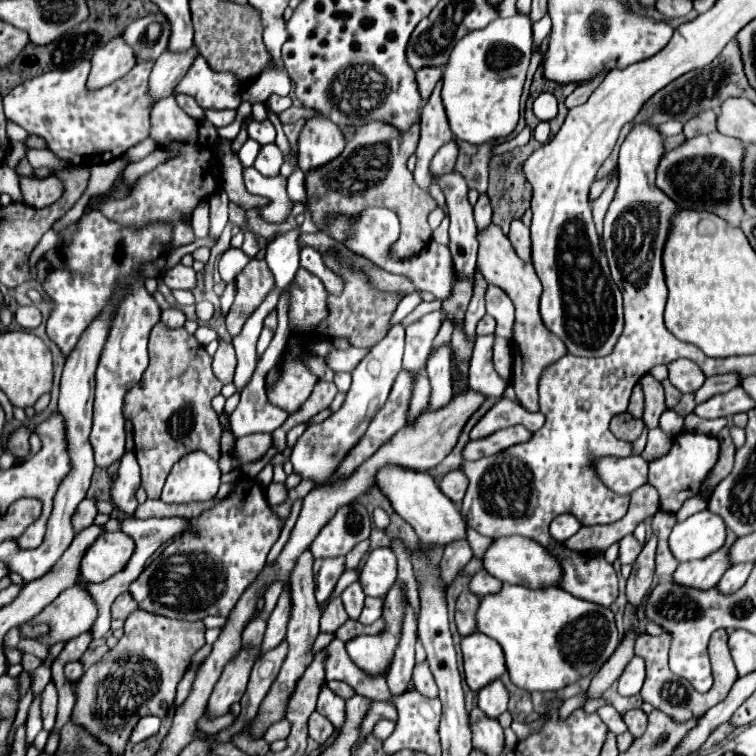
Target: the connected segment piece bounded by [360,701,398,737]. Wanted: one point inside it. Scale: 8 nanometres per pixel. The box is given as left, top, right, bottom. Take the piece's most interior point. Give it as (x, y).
(380, 709)

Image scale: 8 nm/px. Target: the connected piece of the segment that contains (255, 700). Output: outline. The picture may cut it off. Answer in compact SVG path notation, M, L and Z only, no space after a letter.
M282 641L276 649L268 651L266 655L260 655L254 669L252 669L252 675L250 675L250 681L248 681L248 689L246 693L242 695L240 703L242 703L242 715L238 715L236 723L224 731L220 731L218 735L214 735L216 739L220 741L230 741L230 737L238 731L244 729L244 723L246 721L252 721L258 713L258 707L262 703L262 699L266 697L272 681L278 677L278 671L284 663L288 655L288 641Z

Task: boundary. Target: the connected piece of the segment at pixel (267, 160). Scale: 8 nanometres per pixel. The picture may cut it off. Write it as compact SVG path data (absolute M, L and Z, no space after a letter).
M262 145L260 147L260 153L254 161L254 169L262 175L276 175L278 173L278 167L282 167L284 163L284 155L282 151L278 149L278 145Z

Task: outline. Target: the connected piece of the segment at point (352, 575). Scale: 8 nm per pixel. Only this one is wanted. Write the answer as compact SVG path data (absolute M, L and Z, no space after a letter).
M348 569L348 571L344 571L344 575L340 577L340 581L338 581L338 585L336 585L332 597L340 595L344 587L348 587L350 583L354 583L354 581L358 581L358 579L360 579L360 569Z

